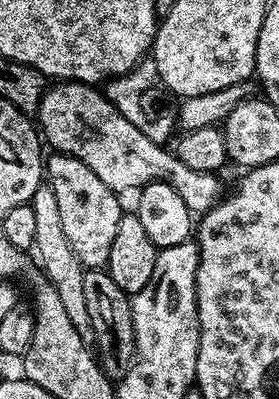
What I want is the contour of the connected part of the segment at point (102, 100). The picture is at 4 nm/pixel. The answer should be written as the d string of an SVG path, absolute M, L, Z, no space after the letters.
M71 81L53 82L40 99L38 127L43 142L47 146L49 143L53 152L78 157L78 161L89 167L111 191L119 193L122 189L139 189L151 182L165 183L186 201L186 209L193 213L209 211L222 198L221 176L217 172L182 165L167 146L138 133L138 129L118 113L103 90L95 86Z

